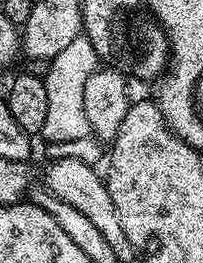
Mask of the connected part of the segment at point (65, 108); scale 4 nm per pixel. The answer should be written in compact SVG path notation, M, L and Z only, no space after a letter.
M80 35L72 43L64 48L57 56L52 57L46 66L47 73L43 78L46 83L46 94L48 96L48 114L40 138L51 144L53 142L68 142L79 139L90 134L88 119L83 109L83 97L85 83L89 75L95 73L99 67L99 56L96 49L89 43L85 35Z

